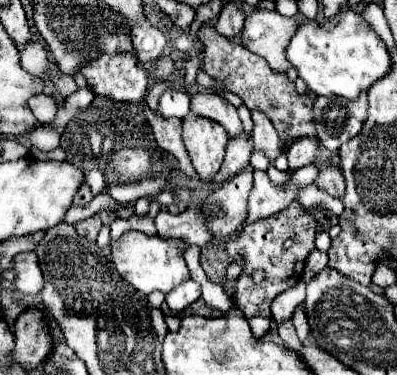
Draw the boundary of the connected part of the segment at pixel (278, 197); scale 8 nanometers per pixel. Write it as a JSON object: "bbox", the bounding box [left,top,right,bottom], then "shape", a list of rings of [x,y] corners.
{"bbox":[242,172,296,226],"shape":[[[258,172],[254,174],[254,188],[252,188],[252,196],[248,200],[248,216],[244,220],[242,226],[248,226],[256,220],[262,220],[266,216],[272,216],[280,210],[284,210],[292,200],[296,200],[296,186],[286,186],[286,188],[276,188],[266,172]]]}

